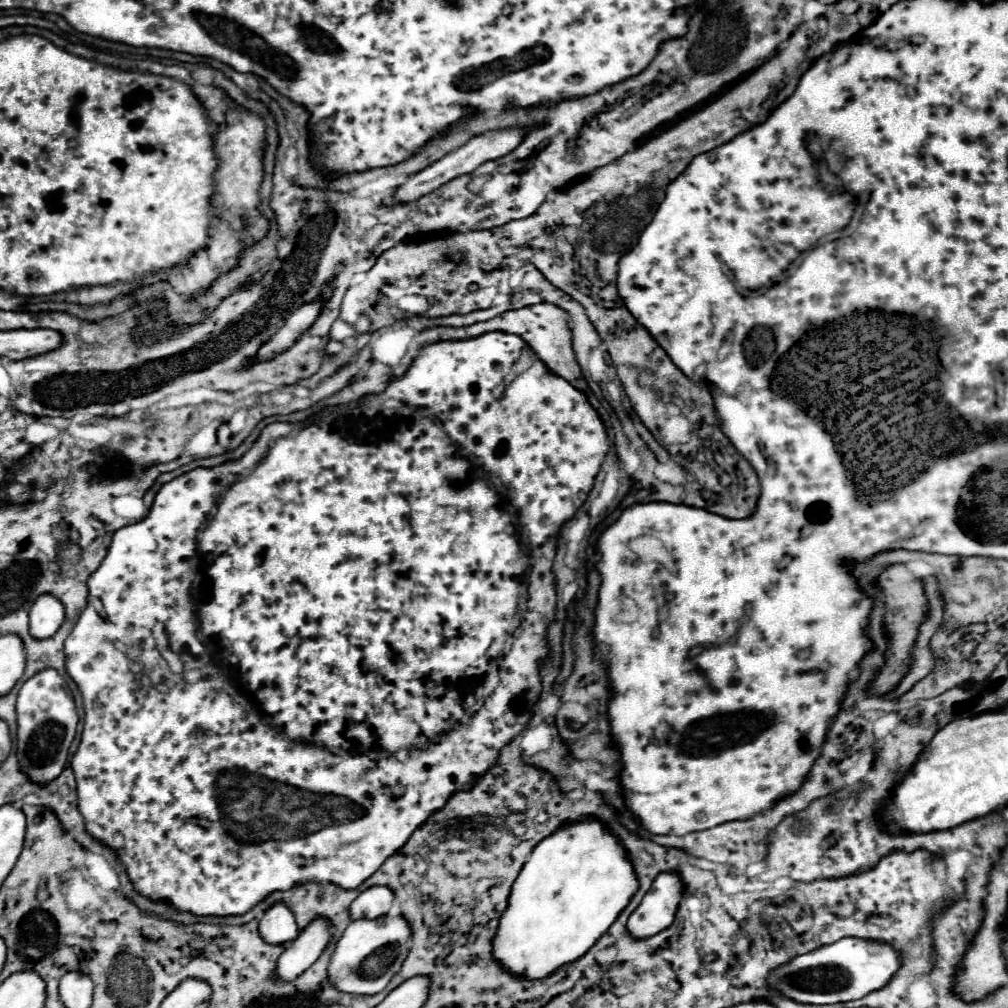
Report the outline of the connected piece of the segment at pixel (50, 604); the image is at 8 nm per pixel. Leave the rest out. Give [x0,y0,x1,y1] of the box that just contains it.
[29,595,65,639]

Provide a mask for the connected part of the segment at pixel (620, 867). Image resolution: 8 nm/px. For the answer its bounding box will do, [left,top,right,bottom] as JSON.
[491,819,637,979]

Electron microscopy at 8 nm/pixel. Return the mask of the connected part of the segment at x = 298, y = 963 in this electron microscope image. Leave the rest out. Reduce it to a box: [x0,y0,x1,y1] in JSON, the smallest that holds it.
[273,921,329,983]

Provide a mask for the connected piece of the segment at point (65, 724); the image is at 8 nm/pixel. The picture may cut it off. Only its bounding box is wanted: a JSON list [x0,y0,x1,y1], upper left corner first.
[17,669,77,785]

